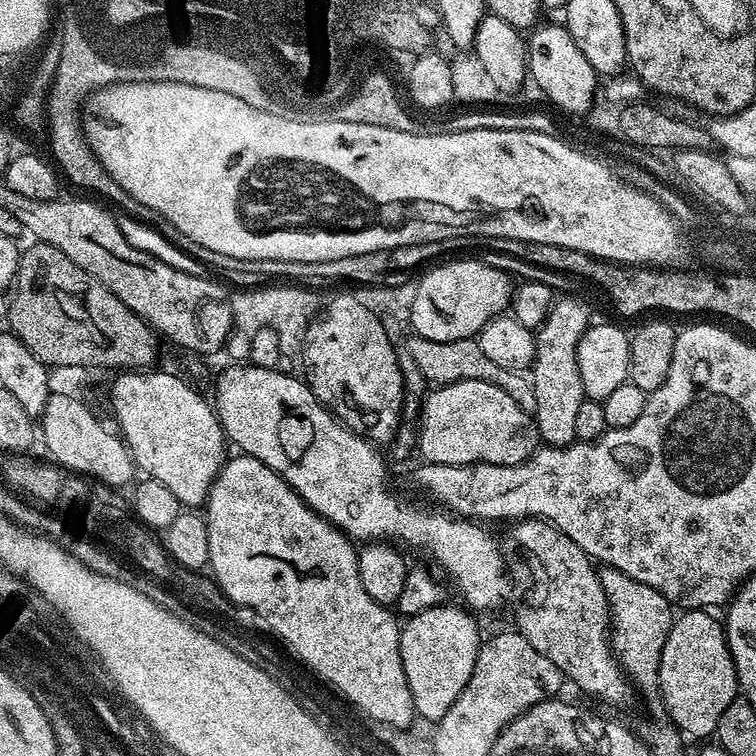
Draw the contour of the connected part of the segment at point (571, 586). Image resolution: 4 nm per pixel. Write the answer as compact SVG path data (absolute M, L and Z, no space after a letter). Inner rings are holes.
M529 518L515 525L516 544L540 563L536 589L516 612L515 627L538 650L546 654L569 681L590 696L608 704L628 704L634 685L612 651L608 599L602 590L597 565L562 530L546 520Z

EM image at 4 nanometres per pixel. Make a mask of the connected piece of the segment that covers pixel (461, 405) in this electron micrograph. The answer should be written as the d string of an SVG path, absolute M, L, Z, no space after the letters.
M463 380L462 382L454 382L453 384L441 384L433 387L431 391L425 395L424 403L420 406L420 442L418 445L418 452L419 455L424 455L423 459L427 461L427 463L497 464L498 466L514 466L518 462L526 462L529 460L537 447L538 437L533 417L526 410L522 410L522 406L518 406L518 402L514 402L514 398L510 398L510 394L506 394L506 390L502 390L490 382L482 382L481 380Z

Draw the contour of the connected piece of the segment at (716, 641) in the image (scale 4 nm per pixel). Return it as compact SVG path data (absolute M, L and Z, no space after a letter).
M684 610L679 613L672 621L672 629L666 638L666 646L662 646L662 658L660 659L660 699L662 701L663 711L667 719L680 729L685 737L700 740L703 736L711 737L718 726L718 718L722 718L722 713L726 711L726 706L730 706L732 700L737 699L738 685L736 683L736 667L732 661L732 655L728 649L728 636L724 633L723 623L719 619L715 620L713 613L708 610Z

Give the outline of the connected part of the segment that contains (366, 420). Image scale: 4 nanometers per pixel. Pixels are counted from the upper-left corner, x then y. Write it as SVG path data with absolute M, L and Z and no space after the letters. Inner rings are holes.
M356 294L350 296L332 296L329 299L324 316L313 324L312 330L304 334L302 361L308 389L327 406L332 415L337 416L352 431L364 436L377 446L387 445L396 437L400 425L400 411L404 409L404 379L394 358L394 346L386 338L383 319L375 316L359 302Z

